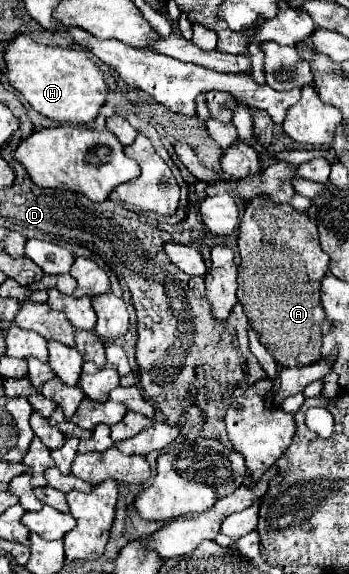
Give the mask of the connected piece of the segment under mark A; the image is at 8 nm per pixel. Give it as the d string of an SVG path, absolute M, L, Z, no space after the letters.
M256 195L246 205L238 231L238 301L244 307L250 327L260 343L282 367L302 367L322 359L322 323L326 313L320 305L320 283L328 271L328 255L318 243L318 229L312 219L288 203L274 203L268 197Z

